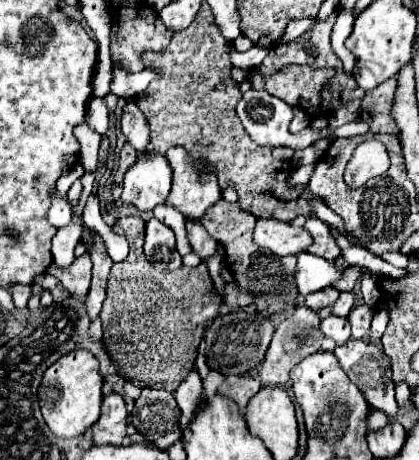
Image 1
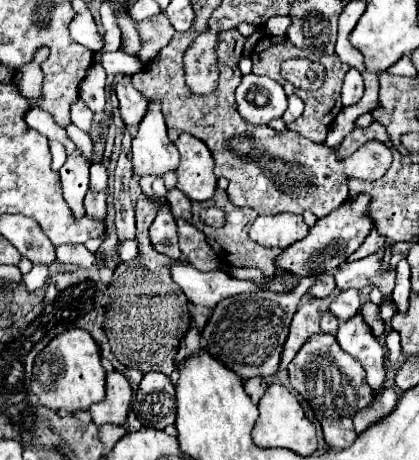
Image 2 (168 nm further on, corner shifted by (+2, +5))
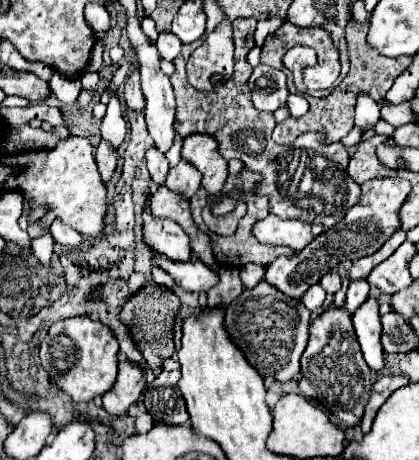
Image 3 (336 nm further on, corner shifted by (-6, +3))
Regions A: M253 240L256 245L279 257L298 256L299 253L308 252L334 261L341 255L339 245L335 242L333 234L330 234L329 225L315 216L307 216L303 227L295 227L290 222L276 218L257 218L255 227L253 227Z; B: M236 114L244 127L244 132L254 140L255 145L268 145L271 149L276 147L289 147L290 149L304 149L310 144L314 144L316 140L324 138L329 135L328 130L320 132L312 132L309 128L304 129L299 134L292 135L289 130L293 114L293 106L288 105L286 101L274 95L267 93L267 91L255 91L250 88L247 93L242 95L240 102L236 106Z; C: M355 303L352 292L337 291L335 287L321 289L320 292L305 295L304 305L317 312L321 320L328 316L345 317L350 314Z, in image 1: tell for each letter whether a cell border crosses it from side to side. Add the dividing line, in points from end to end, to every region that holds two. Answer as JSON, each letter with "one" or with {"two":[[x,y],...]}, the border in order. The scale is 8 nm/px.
{"A":{"two":[[303,227],[312,236],[312,241],[307,247],[307,251]]},"B":"one","C":{"two":[[340,291],[332,304],[317,312]]}}

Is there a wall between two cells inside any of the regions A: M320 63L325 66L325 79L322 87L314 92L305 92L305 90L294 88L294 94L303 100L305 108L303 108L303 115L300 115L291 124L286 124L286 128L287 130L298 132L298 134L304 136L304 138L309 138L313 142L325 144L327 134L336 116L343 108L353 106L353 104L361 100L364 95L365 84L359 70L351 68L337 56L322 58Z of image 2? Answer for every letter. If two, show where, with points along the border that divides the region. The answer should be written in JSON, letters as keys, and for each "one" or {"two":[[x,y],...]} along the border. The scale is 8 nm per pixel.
{"A":{"two":[[351,68],[343,77],[340,89],[340,99],[345,106]]}}

